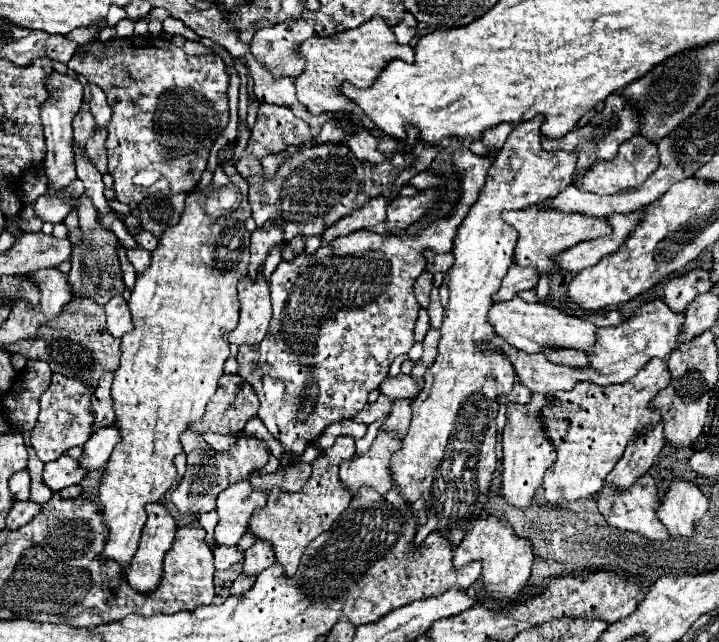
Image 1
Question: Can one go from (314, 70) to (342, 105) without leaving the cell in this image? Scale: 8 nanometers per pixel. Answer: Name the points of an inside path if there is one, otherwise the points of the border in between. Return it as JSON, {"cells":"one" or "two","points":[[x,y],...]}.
{"cells":"one","points":[[319,97]]}

